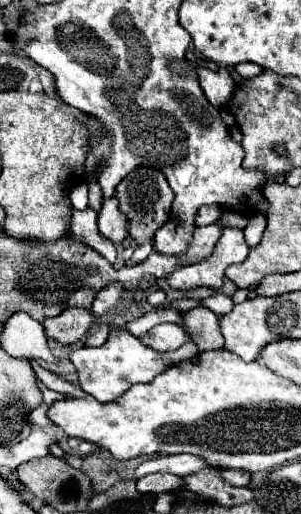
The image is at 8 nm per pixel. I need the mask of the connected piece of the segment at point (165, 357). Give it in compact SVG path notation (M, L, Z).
M110 326L108 340L100 348L82 346L78 350L70 352L70 362L76 366L80 388L94 396L98 402L116 402L130 386L134 384L148 384L158 374L162 374L168 366L180 364L184 360L192 360L198 354L198 346L194 340L188 340L184 346L180 346L174 352L156 352L154 348L144 346L140 340L136 340L128 330L120 326Z

